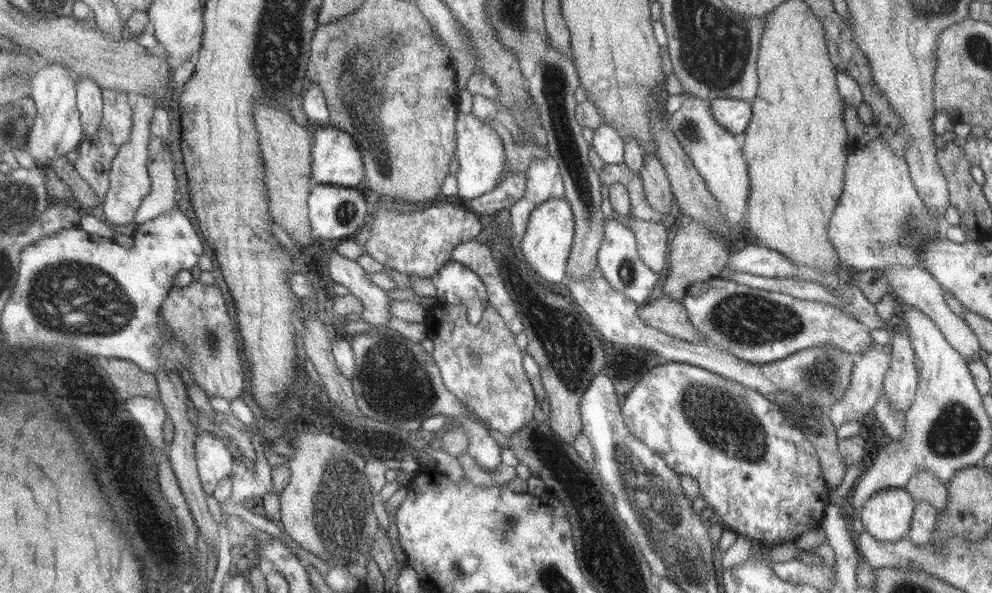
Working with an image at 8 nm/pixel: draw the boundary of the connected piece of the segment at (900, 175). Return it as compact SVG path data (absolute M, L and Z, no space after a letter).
M879 135L866 146L854 146L848 155L846 182L842 201L832 215L829 235L838 249L840 262L853 270L867 271L870 269L885 270L894 266L921 266L923 246L934 239L944 236L945 224L935 212L927 208L918 186L911 179L910 168L904 155L895 152L887 141Z

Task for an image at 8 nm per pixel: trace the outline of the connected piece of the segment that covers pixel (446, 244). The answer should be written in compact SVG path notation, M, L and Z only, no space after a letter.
M452 204L415 209L404 213L395 207L376 208L370 220L370 233L363 248L365 254L381 262L386 268L409 277L432 278L448 263L456 247L476 239L484 226L474 212L466 212Z

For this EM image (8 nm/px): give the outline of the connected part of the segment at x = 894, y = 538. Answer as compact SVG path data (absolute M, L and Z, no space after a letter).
M890 488L873 495L858 514L876 540L898 542L909 535L915 500L905 489Z

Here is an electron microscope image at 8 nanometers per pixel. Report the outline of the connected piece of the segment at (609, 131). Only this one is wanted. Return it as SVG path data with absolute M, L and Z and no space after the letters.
M602 124L593 132L592 144L605 164L622 164L625 157L625 142L615 127Z

